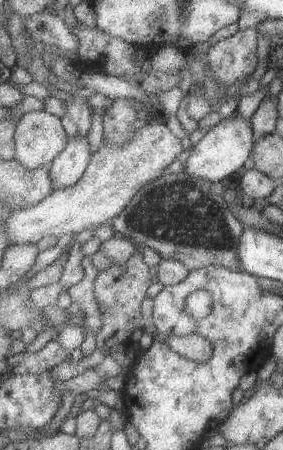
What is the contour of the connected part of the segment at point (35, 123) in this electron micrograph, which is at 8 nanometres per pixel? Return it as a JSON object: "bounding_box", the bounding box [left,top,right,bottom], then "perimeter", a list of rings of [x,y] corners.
{"bounding_box":[16,110,68,169],"perimeter":[[[46,110],[26,113],[17,124],[16,159],[29,169],[49,166],[68,146],[63,120]]]}

